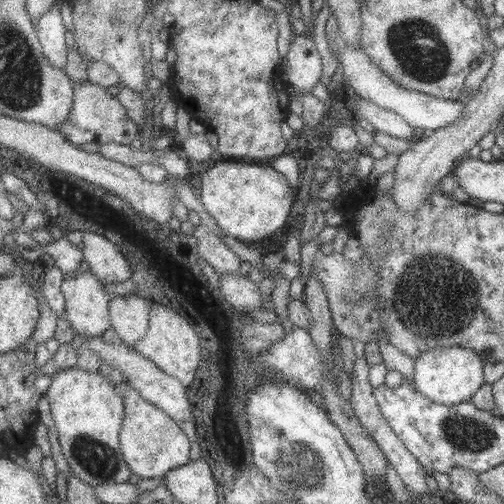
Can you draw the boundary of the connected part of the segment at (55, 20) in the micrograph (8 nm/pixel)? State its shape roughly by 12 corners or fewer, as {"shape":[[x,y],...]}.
{"shape":[[55,7],[40,21],[45,53],[67,68],[70,49],[64,16]]}

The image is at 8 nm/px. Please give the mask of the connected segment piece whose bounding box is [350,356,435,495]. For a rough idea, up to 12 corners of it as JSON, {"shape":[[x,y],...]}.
{"shape":[[366,358],[352,367],[352,411],[407,490],[434,495],[430,476],[391,429],[368,382]]}

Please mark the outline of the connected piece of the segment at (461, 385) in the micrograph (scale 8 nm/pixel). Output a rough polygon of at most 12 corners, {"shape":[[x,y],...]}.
{"shape":[[460,346],[414,360],[418,393],[469,402],[485,384],[482,358]]}

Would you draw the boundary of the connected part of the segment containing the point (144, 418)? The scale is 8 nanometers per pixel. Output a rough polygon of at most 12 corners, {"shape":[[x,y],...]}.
{"shape":[[126,381],[119,443],[132,474],[164,479],[191,462],[179,422]]}

